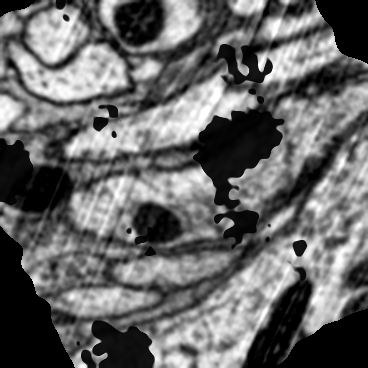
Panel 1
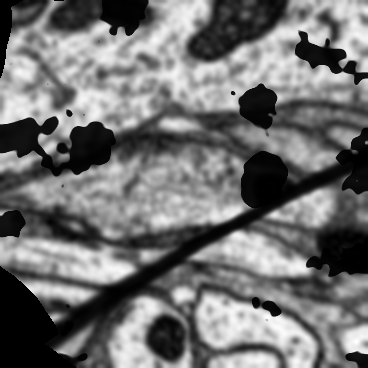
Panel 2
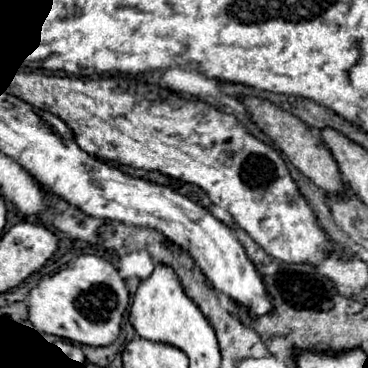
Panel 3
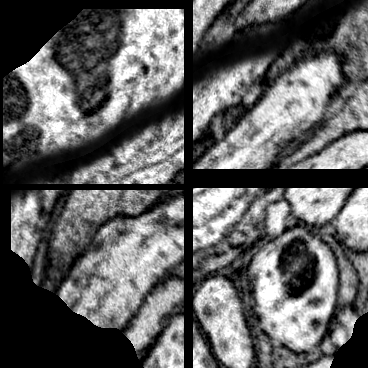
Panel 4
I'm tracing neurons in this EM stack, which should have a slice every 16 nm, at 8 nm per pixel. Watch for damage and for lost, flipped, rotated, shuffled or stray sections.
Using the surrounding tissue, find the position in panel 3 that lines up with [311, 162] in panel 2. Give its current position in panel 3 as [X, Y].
[299, 154]

